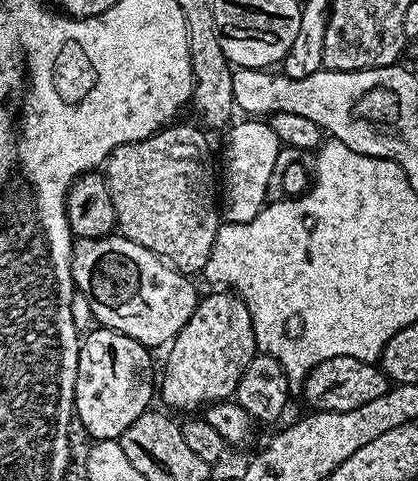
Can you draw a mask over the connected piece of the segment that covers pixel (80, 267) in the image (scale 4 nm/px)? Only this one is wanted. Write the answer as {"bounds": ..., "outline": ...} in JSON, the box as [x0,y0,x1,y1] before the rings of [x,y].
{"bounds":[71,233,200,349],"outline":[[[112,233],[106,239],[81,239],[74,244],[71,253],[71,276],[75,290],[85,295],[94,315],[94,322],[113,331],[120,331],[144,343],[148,349],[156,349],[170,344],[176,333],[193,317],[195,307],[199,304],[200,292],[195,292],[192,280],[180,273],[170,263],[164,263],[158,255],[153,254],[145,245],[137,245]]]}

